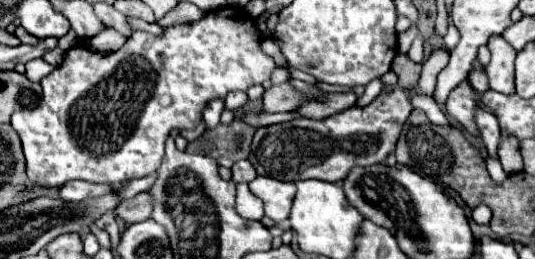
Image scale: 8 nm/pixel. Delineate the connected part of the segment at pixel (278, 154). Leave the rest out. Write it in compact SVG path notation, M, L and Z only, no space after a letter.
M435 50L423 64L423 72L419 78L419 86L415 90L401 90L395 88L393 92L381 92L369 106L365 108L347 108L341 110L325 120L309 120L299 118L285 124L273 124L265 128L257 128L249 162L261 176L269 176L275 180L327 180L327 182L341 182L347 172L355 166L371 166L381 164L393 150L399 138L399 132L411 114L413 106L409 96L423 94L429 96L435 90L437 74L447 66L449 52Z

